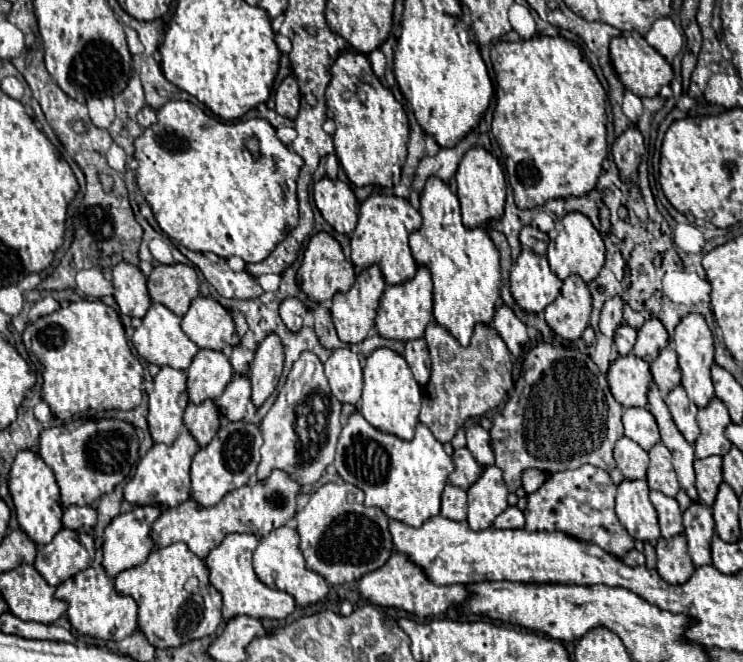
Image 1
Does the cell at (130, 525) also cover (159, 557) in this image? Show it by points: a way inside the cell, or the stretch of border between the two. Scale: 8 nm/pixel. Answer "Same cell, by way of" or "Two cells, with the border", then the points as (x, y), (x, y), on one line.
Two cells, with the border (113, 579), (120, 572), (143, 564), (143, 561), (146, 561), (146, 558), (155, 547)

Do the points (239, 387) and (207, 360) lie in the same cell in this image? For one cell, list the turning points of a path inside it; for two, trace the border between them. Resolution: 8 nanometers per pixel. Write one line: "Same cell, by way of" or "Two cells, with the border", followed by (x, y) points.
Two cells, with the border (215, 401), (216, 398), (219, 398), (224, 393), (226, 386), (232, 381), (233, 376)

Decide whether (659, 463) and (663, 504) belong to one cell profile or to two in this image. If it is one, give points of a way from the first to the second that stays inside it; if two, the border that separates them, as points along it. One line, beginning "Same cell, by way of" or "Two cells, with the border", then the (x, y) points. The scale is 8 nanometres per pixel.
Two cells, with the border (651, 491), (657, 490), (658, 492), (662, 492), (662, 494), (665, 494), (666, 496), (676, 497)

